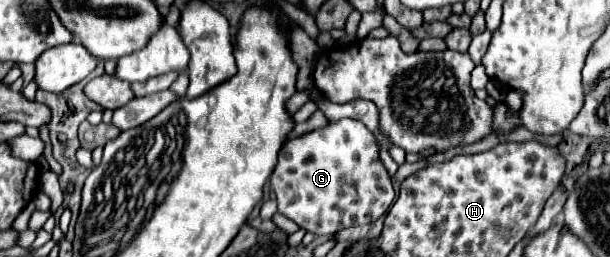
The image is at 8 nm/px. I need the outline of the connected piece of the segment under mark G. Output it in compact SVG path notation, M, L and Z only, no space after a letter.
M353 118L329 122L323 128L289 138L271 176L279 212L315 236L333 236L337 230L371 224L393 204L391 176L379 158L371 130Z

